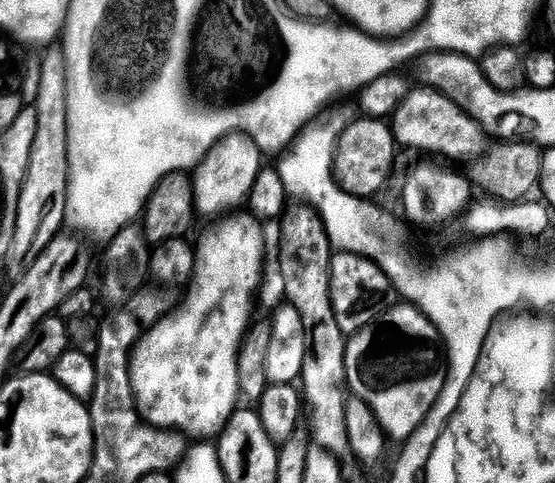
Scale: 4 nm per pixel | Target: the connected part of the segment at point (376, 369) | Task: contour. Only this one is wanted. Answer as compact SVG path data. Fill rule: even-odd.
M412 304L396 306L376 327L347 339L346 386L378 416L389 439L405 440L423 424L446 384L449 363L439 329Z

